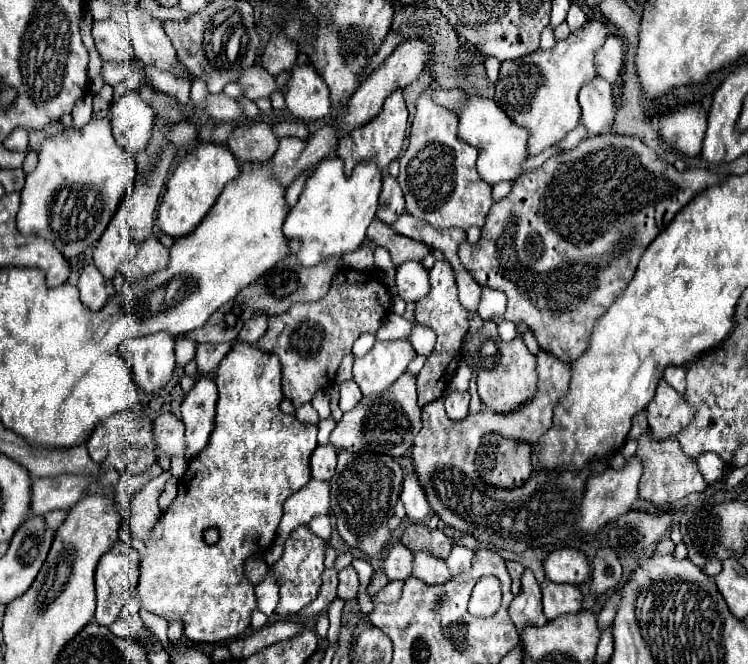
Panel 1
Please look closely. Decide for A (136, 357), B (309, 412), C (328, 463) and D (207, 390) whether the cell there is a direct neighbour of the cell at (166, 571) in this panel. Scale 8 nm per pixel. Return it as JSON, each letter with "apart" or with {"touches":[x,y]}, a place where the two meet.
{"A":"apart","B":{"touches":[303,422]},"C":{"touches":[309,460]},"D":{"touches":[213,419]}}

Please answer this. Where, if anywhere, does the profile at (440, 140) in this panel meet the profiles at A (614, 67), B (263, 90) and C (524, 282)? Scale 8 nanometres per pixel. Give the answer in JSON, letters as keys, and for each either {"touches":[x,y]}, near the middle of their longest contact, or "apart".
{"A":"apart","B":"apart","C":{"touches":[487,215]}}

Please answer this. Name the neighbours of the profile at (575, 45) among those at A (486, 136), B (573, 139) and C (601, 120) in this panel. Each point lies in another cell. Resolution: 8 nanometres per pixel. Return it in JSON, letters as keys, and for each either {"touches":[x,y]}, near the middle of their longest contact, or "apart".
{"A":{"touches":[515,122]},"B":{"touches":[566,134]},"C":{"touches":[577,99]}}

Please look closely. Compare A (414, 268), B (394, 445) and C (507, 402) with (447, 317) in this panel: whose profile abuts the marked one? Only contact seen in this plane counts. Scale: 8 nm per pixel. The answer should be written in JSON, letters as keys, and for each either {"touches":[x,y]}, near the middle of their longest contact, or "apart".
{"A":{"touches":[428,287]},"B":{"touches":[416,393]},"C":{"touches":[462,343]}}

